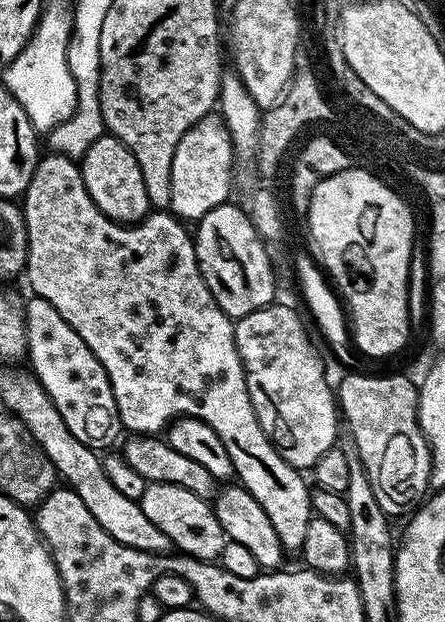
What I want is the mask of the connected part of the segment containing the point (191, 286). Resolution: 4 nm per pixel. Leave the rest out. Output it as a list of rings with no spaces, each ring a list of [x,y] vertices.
[[[50,152],[47,155],[47,158],[46,155],[39,157],[38,165],[34,167],[34,175],[26,189],[24,205],[22,206],[22,215],[26,221],[26,235],[28,236],[24,278],[30,281],[30,286],[34,289],[33,293],[37,297],[48,300],[48,304],[52,304],[52,308],[56,308],[56,312],[60,312],[60,316],[64,316],[66,323],[78,333],[80,340],[84,340],[84,344],[88,344],[88,348],[92,348],[96,360],[100,360],[100,364],[112,384],[112,392],[116,396],[116,408],[122,421],[123,431],[130,434],[161,435],[174,419],[185,417],[199,418],[201,422],[208,424],[208,428],[212,428],[212,432],[216,432],[216,436],[220,436],[224,448],[228,448],[228,456],[234,465],[237,481],[254,497],[256,504],[260,504],[260,508],[264,508],[264,512],[268,512],[268,520],[272,520],[272,528],[276,528],[276,536],[280,536],[283,551],[301,551],[304,535],[312,517],[311,487],[306,487],[306,482],[302,479],[305,478],[303,471],[292,468],[292,464],[288,464],[288,460],[284,460],[284,456],[280,456],[280,452],[276,452],[276,448],[268,440],[264,428],[260,428],[260,420],[256,416],[256,412],[252,408],[252,400],[248,396],[246,373],[236,348],[234,322],[222,311],[220,304],[216,304],[212,292],[208,292],[208,284],[204,284],[204,276],[200,272],[196,260],[191,231],[186,231],[182,227],[185,225],[170,212],[151,212],[142,221],[133,224],[113,222],[111,218],[104,216],[104,212],[100,212],[100,208],[96,208],[92,196],[88,196],[88,188],[84,188],[79,163],[73,158],[65,158],[62,154]]]

